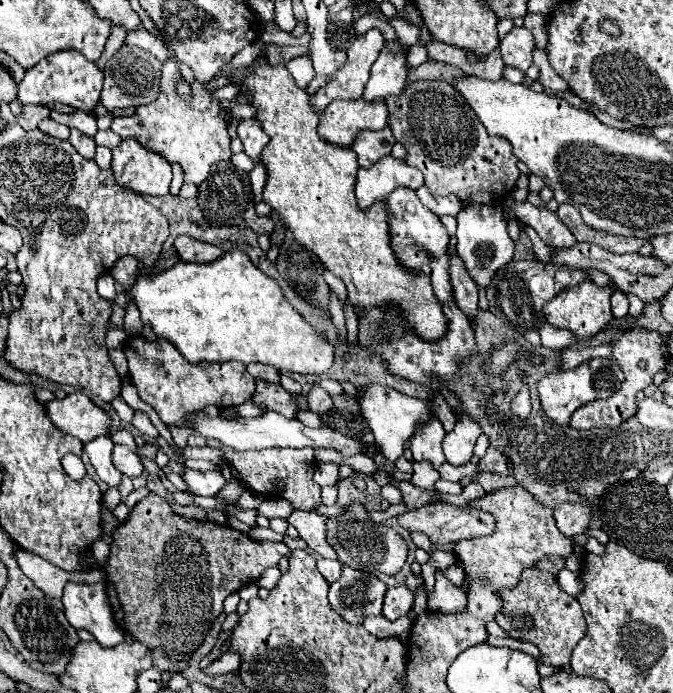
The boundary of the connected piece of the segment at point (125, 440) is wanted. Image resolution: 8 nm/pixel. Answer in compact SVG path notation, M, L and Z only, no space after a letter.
M121 428L117 432L111 434L111 440L113 444L125 444L125 446L131 446L135 450L135 440L133 440L133 434L127 430L127 428Z

